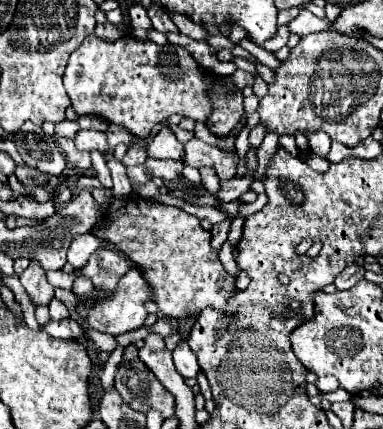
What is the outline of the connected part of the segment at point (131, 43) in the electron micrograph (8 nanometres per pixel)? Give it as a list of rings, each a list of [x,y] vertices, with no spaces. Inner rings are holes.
[[[91,34],[71,54],[63,82],[79,116],[97,114],[107,122],[125,126],[139,138],[147,138],[157,124],[173,114],[199,122],[205,122],[211,114],[211,98],[207,94],[213,76],[205,74],[187,50],[173,44],[157,46],[155,42],[139,42],[131,36],[105,42]]]

